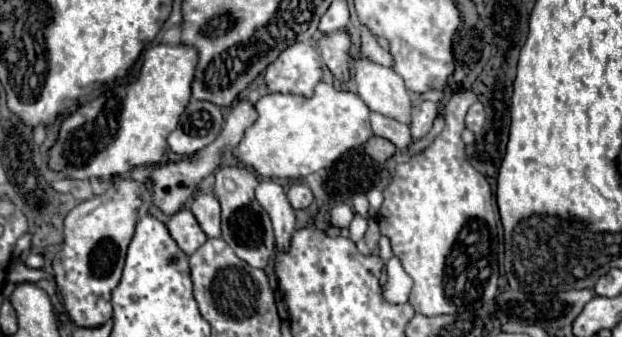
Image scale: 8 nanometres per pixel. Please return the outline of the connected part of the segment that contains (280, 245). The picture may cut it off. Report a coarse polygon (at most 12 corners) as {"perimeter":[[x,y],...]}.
{"perimeter":[[262,180],[256,200],[274,228],[274,248],[290,248],[294,208],[280,184]]}

